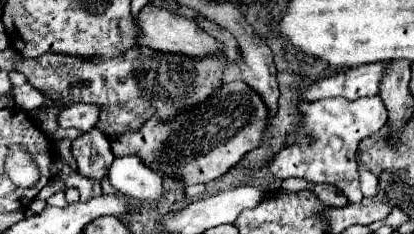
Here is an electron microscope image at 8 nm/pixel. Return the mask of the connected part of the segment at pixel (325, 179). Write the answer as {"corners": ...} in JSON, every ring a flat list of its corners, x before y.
{"corners":[[379,95,375,97,361,97,357,101,347,101,343,97,331,97,331,99,319,99,313,103,303,103,299,105,299,131,297,139,291,147,285,147,275,155,275,159,269,163,271,173,279,179,285,181,289,177,301,177,311,183,329,183,335,187,343,187,343,183,349,183,351,179,357,179,359,183,359,173,357,173,357,145,361,139,377,133,383,127,383,101]]}

